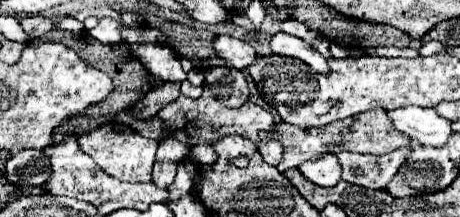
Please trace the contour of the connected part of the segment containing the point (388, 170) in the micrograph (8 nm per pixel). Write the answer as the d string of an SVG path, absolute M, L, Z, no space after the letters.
M401 147L385 155L363 155L341 151L337 153L339 163L343 165L343 179L367 189L385 189L389 181L397 175L399 167L409 157L411 147Z

